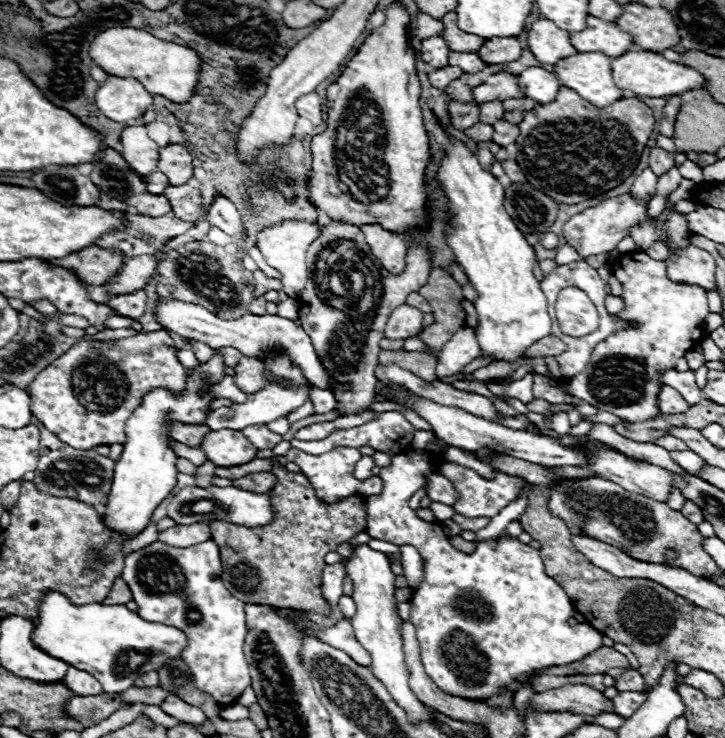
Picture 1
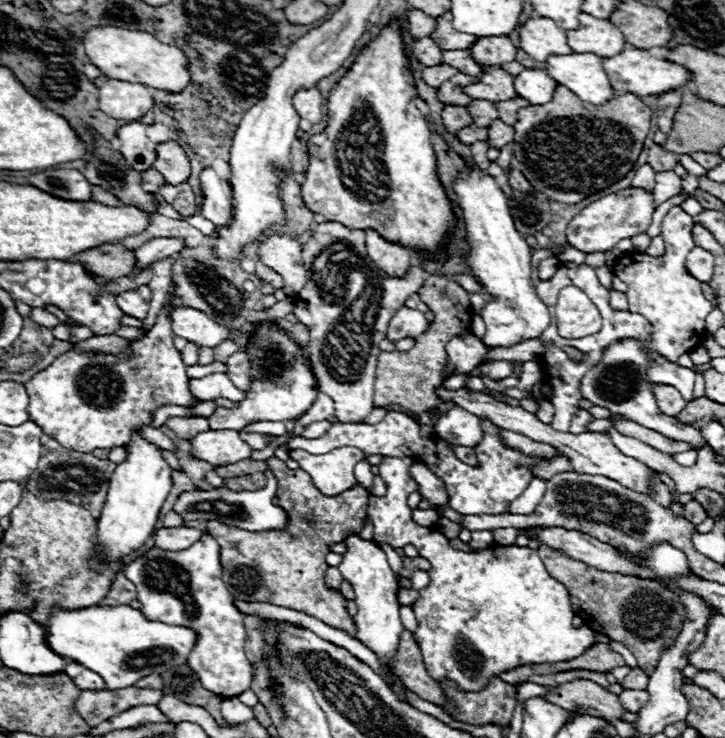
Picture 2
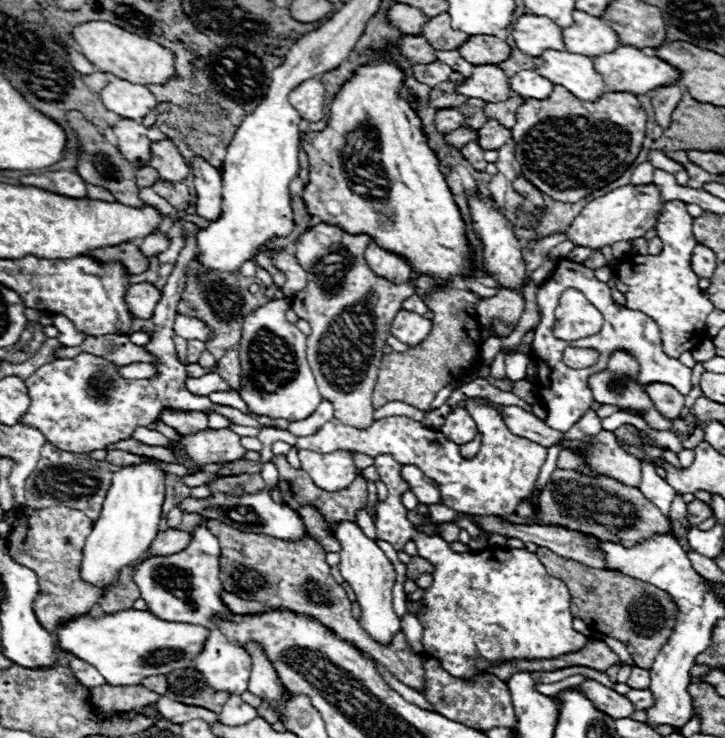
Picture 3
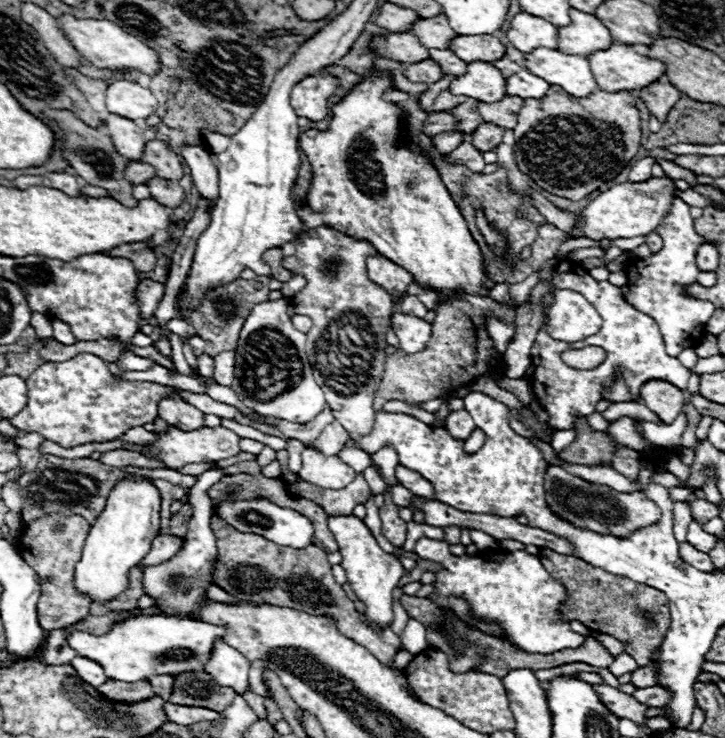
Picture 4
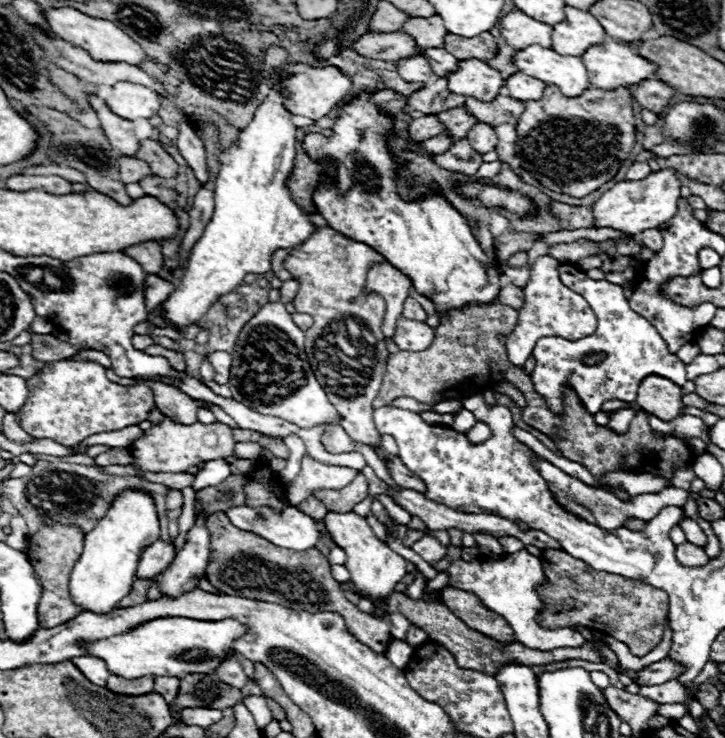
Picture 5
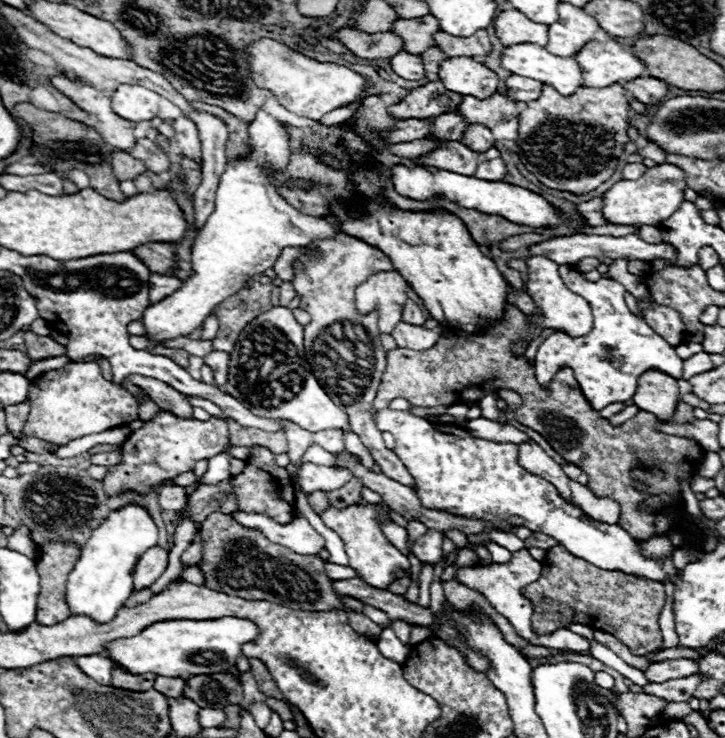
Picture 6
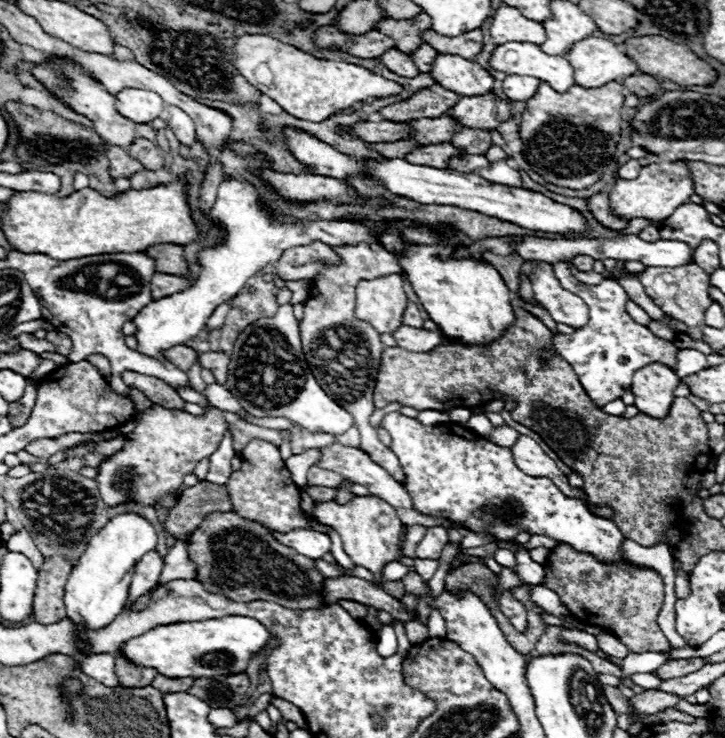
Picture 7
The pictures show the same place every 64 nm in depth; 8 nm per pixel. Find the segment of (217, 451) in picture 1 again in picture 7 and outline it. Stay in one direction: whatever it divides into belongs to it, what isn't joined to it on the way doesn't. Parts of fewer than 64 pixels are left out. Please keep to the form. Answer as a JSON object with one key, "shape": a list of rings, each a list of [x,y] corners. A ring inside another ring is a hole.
{"shape":[[[154,404],[144,412],[134,414],[134,430],[126,434],[126,444],[114,456],[108,456],[98,466],[98,492],[106,504],[124,504],[128,500],[144,506],[160,506],[160,498],[184,488],[184,476],[192,474],[196,464],[210,456],[226,430],[224,412],[218,408],[204,410],[202,416],[184,410],[162,408]]]}

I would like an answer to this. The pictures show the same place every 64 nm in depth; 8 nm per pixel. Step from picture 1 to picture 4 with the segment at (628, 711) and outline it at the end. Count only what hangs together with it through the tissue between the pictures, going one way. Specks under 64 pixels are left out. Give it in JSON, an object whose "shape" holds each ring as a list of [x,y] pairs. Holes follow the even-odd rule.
{"shape":[[[650,686],[650,688],[636,690],[632,696],[652,708],[652,706],[664,706],[664,704],[668,704],[668,700],[672,698],[672,692],[668,688],[662,688],[662,686]]]}

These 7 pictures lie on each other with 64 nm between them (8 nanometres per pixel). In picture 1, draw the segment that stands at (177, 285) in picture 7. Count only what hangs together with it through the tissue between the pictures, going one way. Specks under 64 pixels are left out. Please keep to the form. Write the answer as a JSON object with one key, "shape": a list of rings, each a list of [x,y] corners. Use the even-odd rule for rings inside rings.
{"shape":[[[134,292],[130,296],[114,296],[108,304],[116,310],[116,314],[120,316],[128,316],[128,318],[140,318],[146,312],[146,292]]]}

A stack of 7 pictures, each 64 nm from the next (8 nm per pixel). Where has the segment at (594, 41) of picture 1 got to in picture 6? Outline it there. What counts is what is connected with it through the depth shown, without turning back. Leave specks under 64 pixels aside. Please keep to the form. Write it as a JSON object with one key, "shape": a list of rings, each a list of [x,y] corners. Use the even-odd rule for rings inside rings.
{"shape":[[[560,2],[558,20],[548,26],[548,44],[544,46],[554,56],[574,56],[586,42],[596,38],[598,22],[582,8]]]}

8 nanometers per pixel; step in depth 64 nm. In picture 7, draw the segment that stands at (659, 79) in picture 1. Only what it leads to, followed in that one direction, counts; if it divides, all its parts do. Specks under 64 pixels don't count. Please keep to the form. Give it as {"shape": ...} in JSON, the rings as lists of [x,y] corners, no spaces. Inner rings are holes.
{"shape":[[[594,36],[578,40],[574,46],[570,46],[566,58],[574,68],[576,84],[584,88],[624,80],[626,76],[640,72],[638,66],[616,44]]]}

